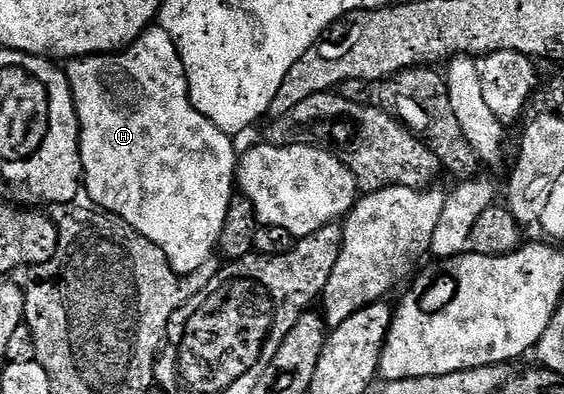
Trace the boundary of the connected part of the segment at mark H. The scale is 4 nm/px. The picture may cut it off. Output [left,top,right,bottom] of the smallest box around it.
[65,26,237,276]

